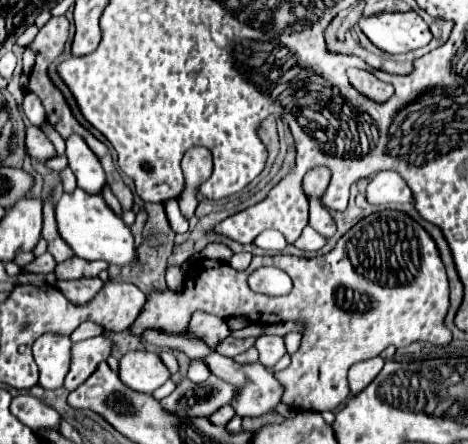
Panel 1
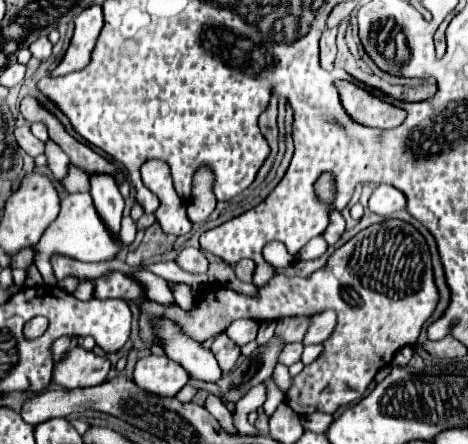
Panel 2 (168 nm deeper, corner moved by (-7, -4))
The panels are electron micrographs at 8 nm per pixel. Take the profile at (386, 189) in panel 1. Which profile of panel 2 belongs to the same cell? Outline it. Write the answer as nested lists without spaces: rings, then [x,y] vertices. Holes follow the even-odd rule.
[[[378,185],[368,201],[368,209],[382,217],[388,217],[390,213],[404,209],[404,207],[406,207],[406,197],[390,185]]]

